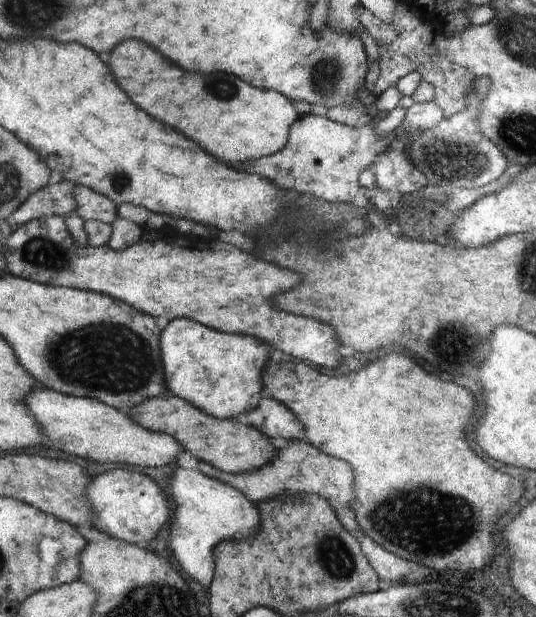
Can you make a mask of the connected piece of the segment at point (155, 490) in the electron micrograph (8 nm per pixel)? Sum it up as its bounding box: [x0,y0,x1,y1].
[89,469,174,543]

